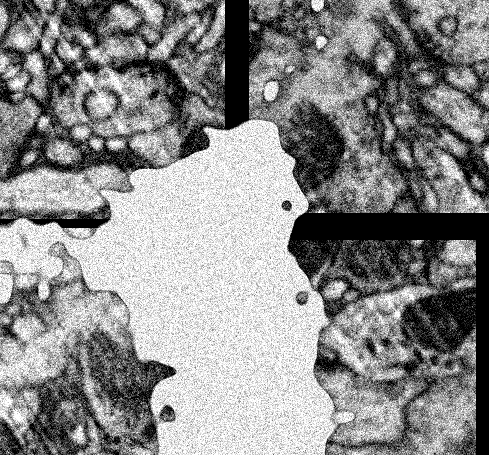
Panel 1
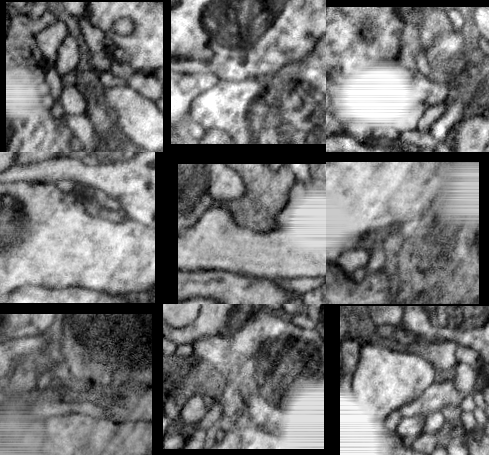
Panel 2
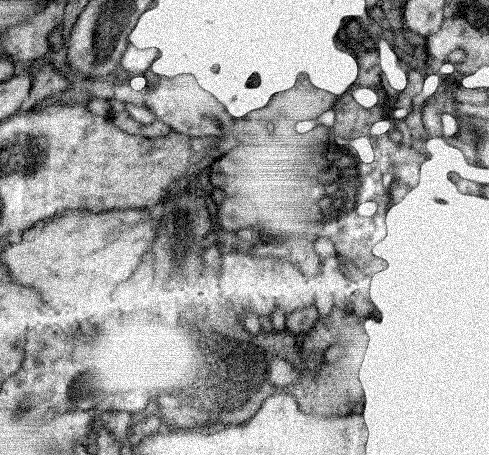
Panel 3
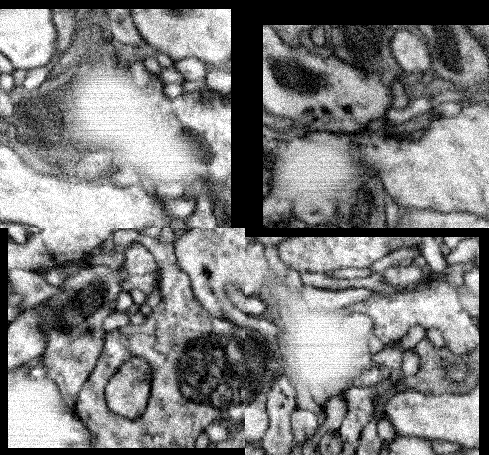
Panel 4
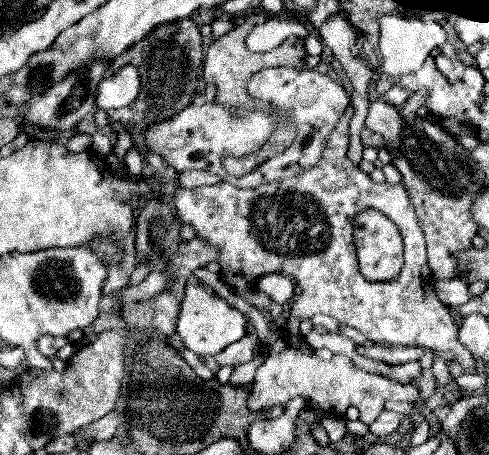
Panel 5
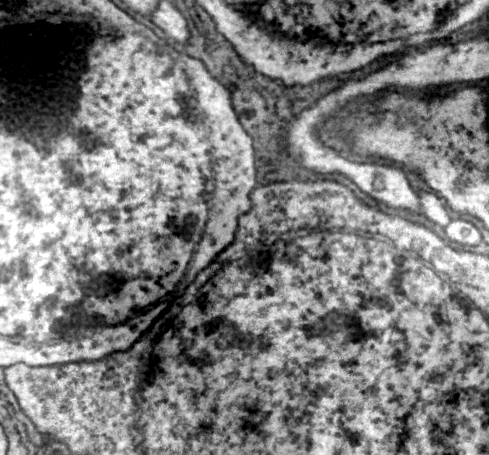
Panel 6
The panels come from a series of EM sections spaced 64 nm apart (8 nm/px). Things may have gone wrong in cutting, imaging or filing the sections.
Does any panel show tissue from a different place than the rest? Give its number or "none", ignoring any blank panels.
6

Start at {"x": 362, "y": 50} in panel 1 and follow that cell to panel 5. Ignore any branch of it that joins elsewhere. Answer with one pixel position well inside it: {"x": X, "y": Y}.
{"x": 443, "y": 180}

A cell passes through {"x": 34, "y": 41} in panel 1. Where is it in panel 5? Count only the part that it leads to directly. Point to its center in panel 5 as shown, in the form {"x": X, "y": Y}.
{"x": 240, "y": 352}

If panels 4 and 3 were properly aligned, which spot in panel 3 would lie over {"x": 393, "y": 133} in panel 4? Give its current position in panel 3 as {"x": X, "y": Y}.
{"x": 153, "y": 136}

